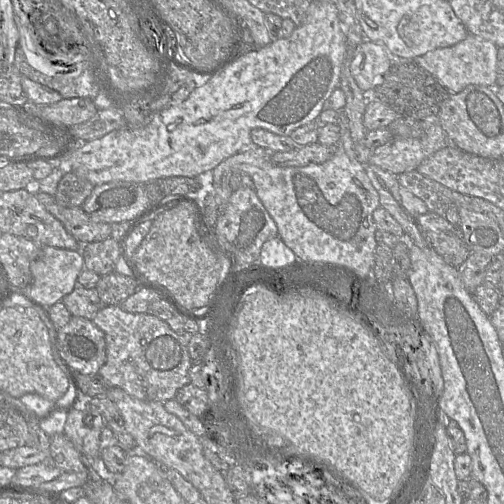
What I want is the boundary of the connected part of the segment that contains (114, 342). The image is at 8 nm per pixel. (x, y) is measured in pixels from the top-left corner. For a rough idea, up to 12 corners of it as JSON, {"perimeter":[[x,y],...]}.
{"perimeter":[[103,306],[98,374],[140,400],[190,383],[188,342],[154,315]]}

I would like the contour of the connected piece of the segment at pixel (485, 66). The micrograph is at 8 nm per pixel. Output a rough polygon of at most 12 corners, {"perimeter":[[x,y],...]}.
{"perimeter":[[468,33],[415,62],[450,94],[496,85],[498,47]]}

